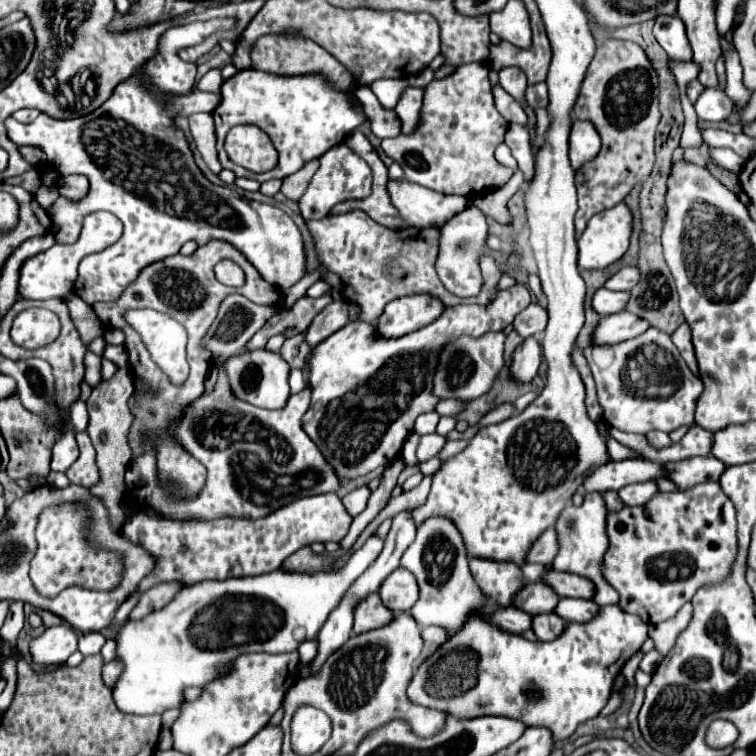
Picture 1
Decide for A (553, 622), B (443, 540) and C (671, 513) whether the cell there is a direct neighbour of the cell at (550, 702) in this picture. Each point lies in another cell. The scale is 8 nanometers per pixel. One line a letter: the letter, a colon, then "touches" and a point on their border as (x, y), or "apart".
A: touches (552, 639)
B: touches (488, 622)
C: touches (632, 614)

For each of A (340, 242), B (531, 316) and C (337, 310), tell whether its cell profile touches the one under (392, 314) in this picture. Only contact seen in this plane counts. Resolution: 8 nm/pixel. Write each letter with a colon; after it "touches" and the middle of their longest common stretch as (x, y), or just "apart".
A: touches (411, 295)
B: apart
C: apart

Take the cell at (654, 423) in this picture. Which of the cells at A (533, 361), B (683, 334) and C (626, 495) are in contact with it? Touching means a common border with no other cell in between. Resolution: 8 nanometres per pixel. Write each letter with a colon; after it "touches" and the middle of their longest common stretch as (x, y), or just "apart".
A: apart
B: touches (673, 343)
C: apart

